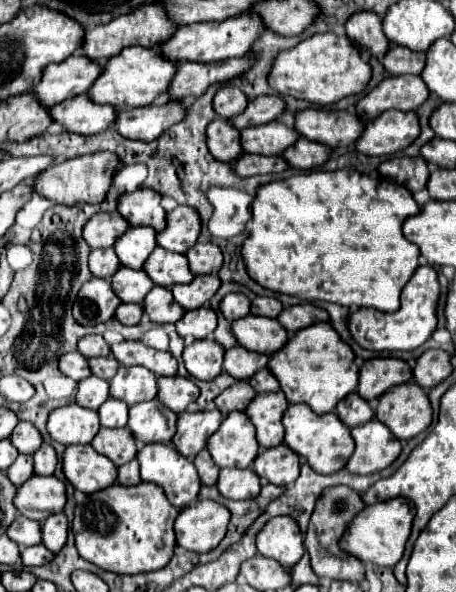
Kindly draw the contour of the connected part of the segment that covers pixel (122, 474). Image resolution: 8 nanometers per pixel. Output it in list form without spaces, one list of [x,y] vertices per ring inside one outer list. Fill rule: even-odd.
[[[130,461],[122,467],[118,467],[118,483],[120,485],[138,485],[142,479],[140,479],[140,467],[138,467],[138,461]]]

